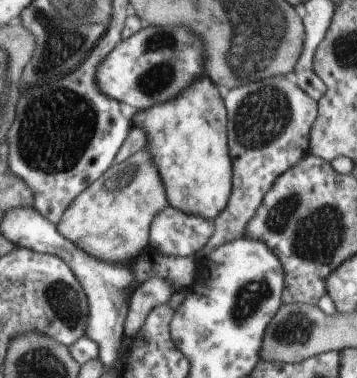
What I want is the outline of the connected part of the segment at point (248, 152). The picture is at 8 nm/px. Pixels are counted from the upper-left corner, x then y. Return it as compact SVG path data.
M282 74L233 87L224 96L224 103L228 114L226 130L232 164L232 188L223 212L212 221L214 233L210 241L193 256L196 264L208 257L212 250L247 233L247 226L271 186L310 152L311 126L318 116L318 103L290 77Z

